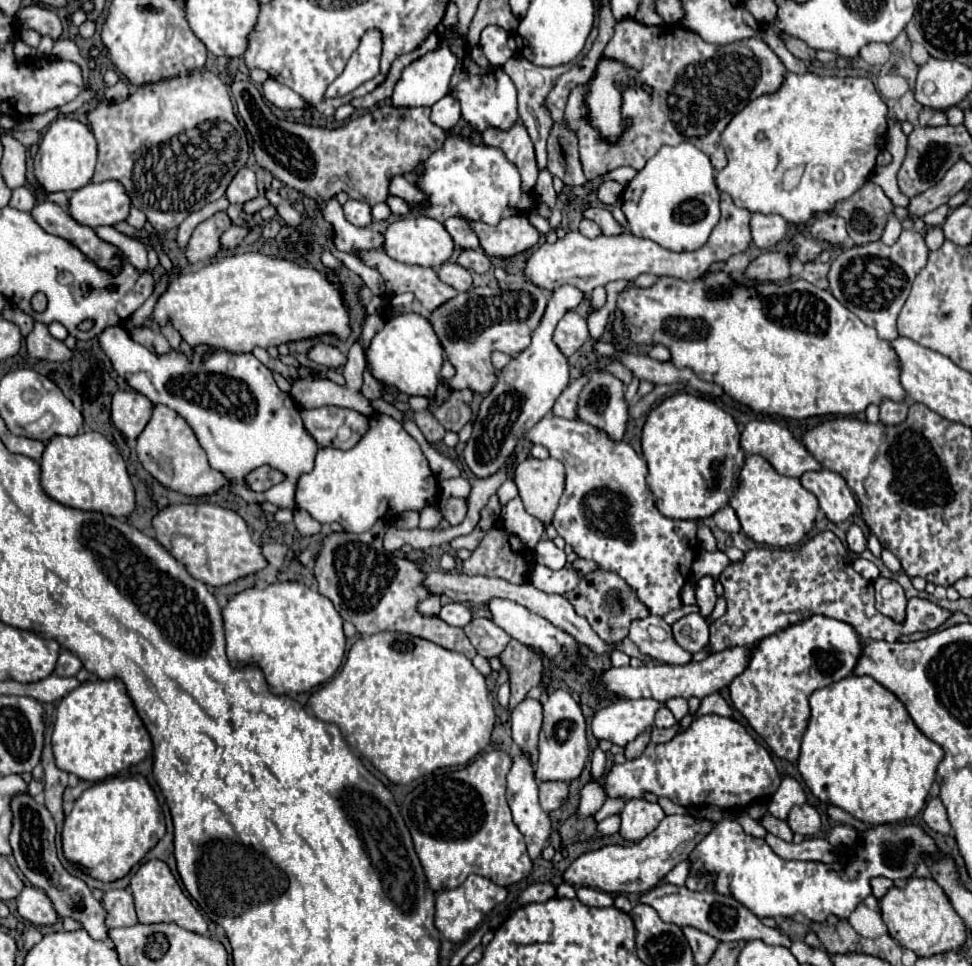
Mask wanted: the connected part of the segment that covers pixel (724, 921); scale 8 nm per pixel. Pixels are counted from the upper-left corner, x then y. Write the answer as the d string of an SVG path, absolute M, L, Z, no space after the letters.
M669 882L659 884L655 888L651 888L649 892L641 894L639 898L641 904L647 904L651 908L657 910L657 914L671 924L677 926L693 926L701 932L707 932L709 936L721 940L721 942L731 942L731 940L763 940L765 944L777 944L777 946L785 946L791 948L793 940L783 934L777 928L767 928L761 924L761 920L743 904L739 904L733 896L723 896L711 890L703 890L703 892L691 892L685 886L673 886Z

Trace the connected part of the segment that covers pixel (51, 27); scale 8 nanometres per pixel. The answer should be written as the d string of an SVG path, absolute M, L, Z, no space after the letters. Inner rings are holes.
M33 4L27 8L21 8L17 12L17 24L19 28L31 28L37 30L41 36L51 36L53 40L57 40L61 36L61 20L53 10L47 10L45 6Z

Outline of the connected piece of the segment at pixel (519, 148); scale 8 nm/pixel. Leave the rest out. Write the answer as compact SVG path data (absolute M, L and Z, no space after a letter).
M517 122L507 132L497 130L497 128L489 128L481 134L481 140L487 146L499 148L507 156L507 160L511 160L511 164L515 164L515 168L521 174L523 192L531 192L535 188L535 182L537 182L535 152L533 152L531 138L521 122Z

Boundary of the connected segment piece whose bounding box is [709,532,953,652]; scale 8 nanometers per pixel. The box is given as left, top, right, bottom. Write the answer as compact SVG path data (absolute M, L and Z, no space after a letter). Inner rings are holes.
M819 532L805 546L753 548L753 550L745 552L743 560L731 562L719 574L719 580L723 584L723 588L725 588L723 596L727 600L727 612L719 620L711 622L709 644L711 644L713 652L721 652L725 648L743 646L743 644L745 646L757 644L761 638L767 638L767 636L771 636L775 632L781 632L783 628L787 628L791 624L799 624L799 622L803 622L803 620L807 620L807 618L811 618L815 614L821 614L821 616L835 618L835 620L851 624L861 640L885 640L885 642L895 642L901 636L915 634L915 632L937 630L953 614L951 610L941 608L941 606L933 604L931 600L919 597L913 597L908 600L905 622L903 624L895 624L891 618L887 618L881 612L877 612L873 582L865 580L863 576L859 576L853 570L853 564L851 564L847 548L841 544L841 540L833 532Z

